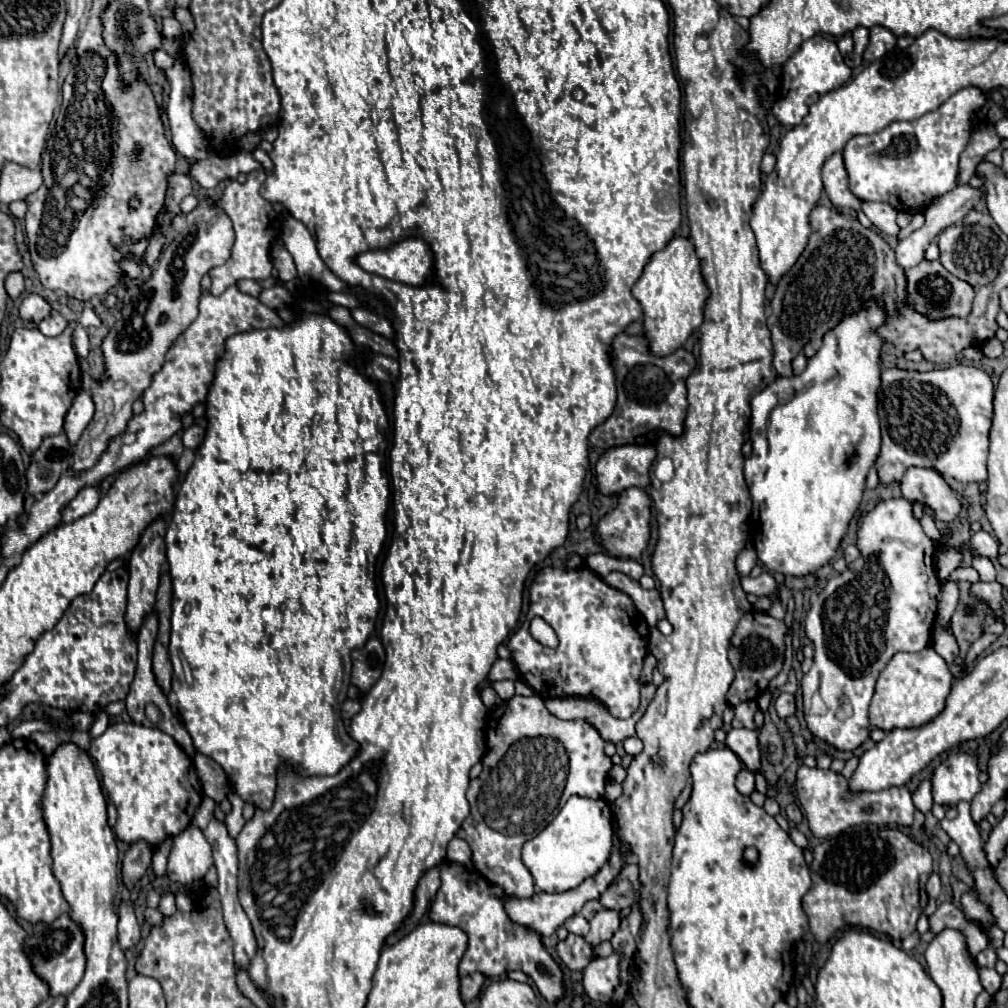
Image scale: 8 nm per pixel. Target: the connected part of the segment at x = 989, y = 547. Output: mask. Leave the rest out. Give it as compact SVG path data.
M983 530L971 534L965 548L970 549L973 558L977 556L995 558L997 556L997 540L991 534L983 532Z

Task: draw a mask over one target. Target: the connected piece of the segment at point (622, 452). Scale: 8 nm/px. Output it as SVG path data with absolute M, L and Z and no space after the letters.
M615 446L599 458L597 482L603 494L617 494L629 486L647 488L649 468L655 460L653 446Z

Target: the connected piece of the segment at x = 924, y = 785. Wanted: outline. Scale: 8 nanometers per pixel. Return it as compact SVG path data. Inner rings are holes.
M929 778L923 780L923 782L917 786L917 790L913 792L913 804L915 804L923 814L931 810L933 798L931 798L931 782L929 782Z

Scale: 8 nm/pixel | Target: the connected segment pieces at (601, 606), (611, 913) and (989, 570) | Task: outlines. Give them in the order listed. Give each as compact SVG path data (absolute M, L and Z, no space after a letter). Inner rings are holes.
M561 564L545 566L537 572L529 586L529 612L520 629L510 637L507 648L511 650L511 662L515 664L523 682L527 682L543 700L563 696L593 698L603 704L611 716L629 718L639 706L639 674L643 668L643 658L647 656L647 642L649 626L643 616L637 616L633 600L625 592L605 584L605 580L601 580L587 566L569 570L565 564ZM533 616L541 616L553 626L559 638L557 648L547 648L531 638L529 623Z
M601 910L599 914L593 916L591 930L585 936L585 942L591 946L597 946L603 940L611 940L611 936L617 932L619 928L619 912L617 910Z
M973 560L973 568L979 572L979 578L983 582L993 582L995 580L995 566L991 560Z

